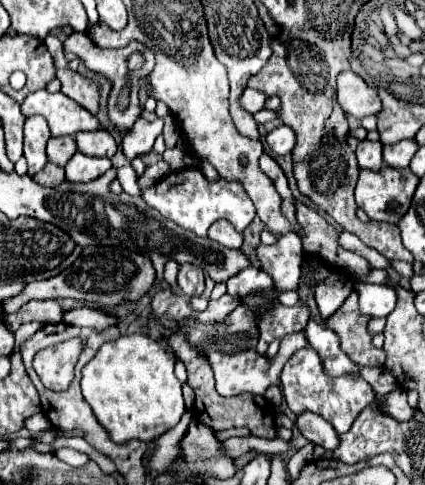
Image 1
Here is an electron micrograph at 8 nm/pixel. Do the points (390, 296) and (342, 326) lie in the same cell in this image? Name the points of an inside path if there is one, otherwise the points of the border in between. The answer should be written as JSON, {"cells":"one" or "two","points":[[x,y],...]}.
{"cells":"two","points":[[353,291],[356,291],[357,293],[361,314],[366,315],[366,317],[372,318]]}

